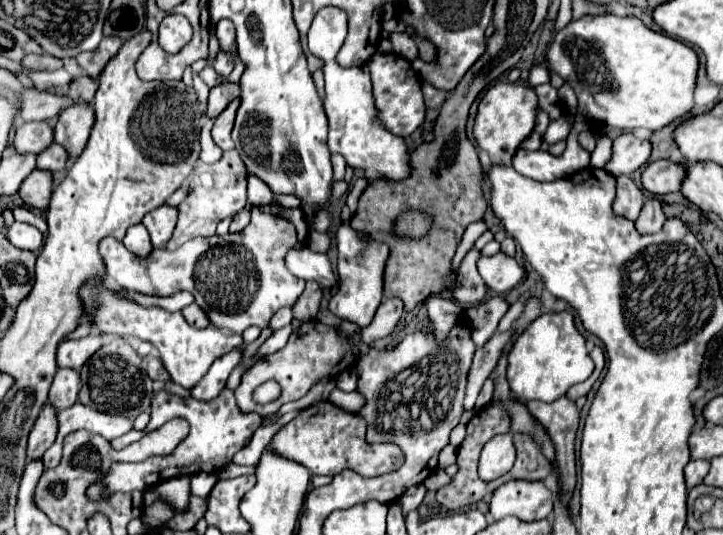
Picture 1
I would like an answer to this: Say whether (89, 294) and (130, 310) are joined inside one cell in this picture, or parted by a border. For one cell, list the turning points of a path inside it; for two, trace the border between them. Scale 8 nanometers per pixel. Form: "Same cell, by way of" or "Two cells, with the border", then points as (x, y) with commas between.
Same cell, by way of (110, 303)

